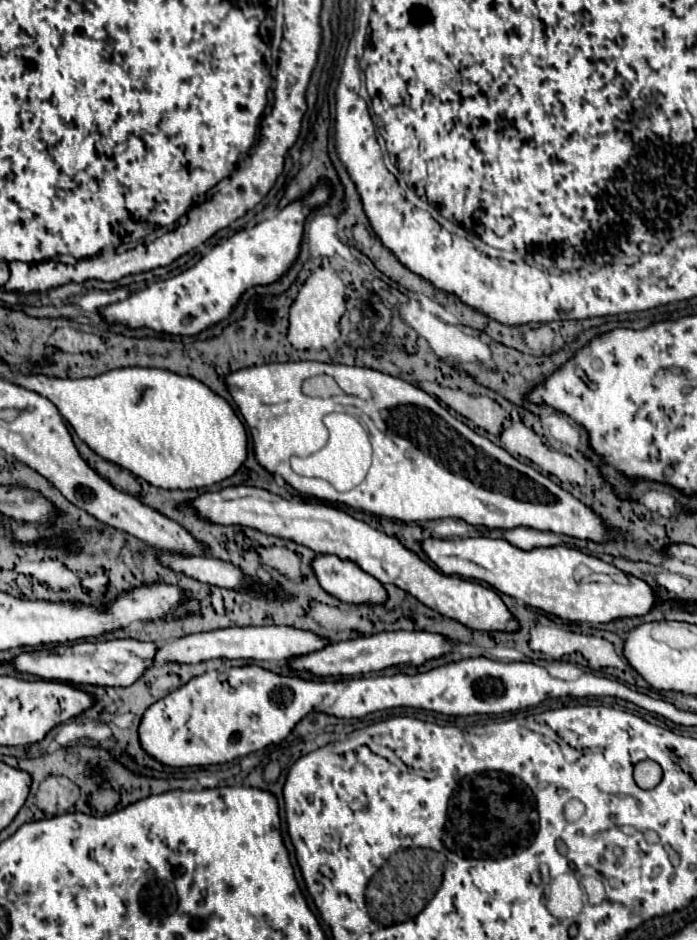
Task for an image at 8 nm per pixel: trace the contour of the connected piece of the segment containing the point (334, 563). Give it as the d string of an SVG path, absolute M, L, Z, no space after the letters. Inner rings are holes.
M317 554L311 568L319 584L343 602L381 604L387 598L387 592L379 580L359 570L353 562L343 562L333 554Z

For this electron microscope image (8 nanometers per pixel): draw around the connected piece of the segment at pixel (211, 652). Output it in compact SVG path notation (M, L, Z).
M249 626L249 628L231 628L231 630L211 630L203 634L191 634L179 638L175 642L163 644L157 654L155 662L183 662L195 664L205 662L211 658L245 658L245 660L293 660L299 656L307 656L311 652L323 650L329 646L329 638L319 638L309 630L295 630L291 626Z

